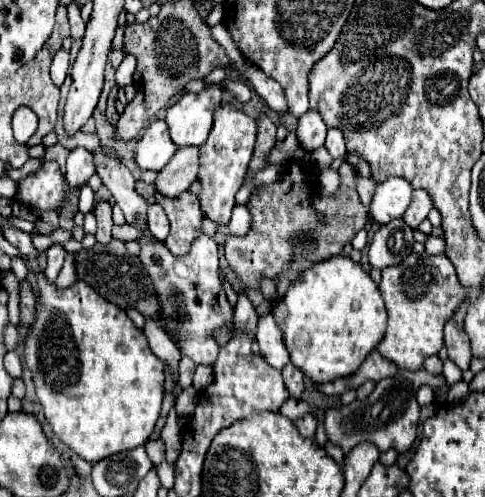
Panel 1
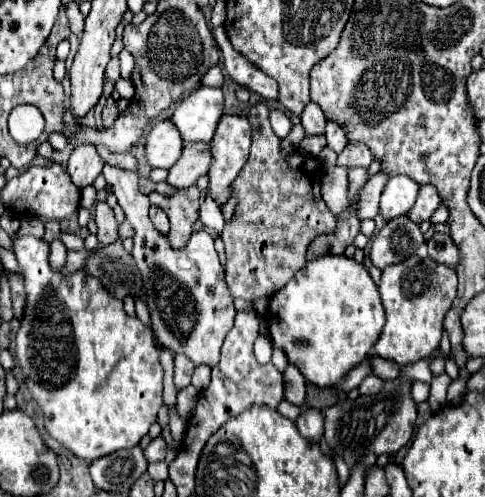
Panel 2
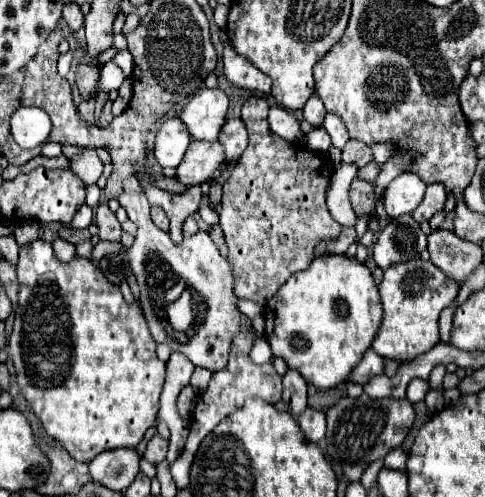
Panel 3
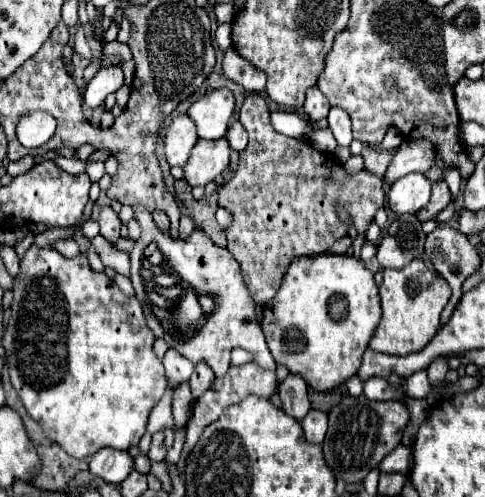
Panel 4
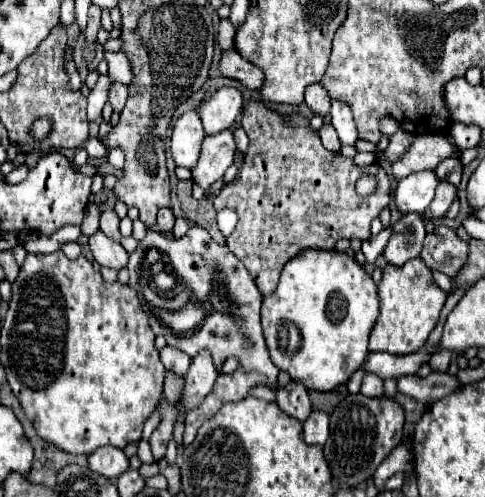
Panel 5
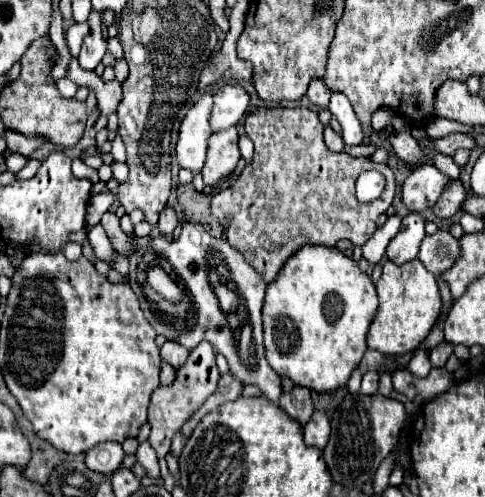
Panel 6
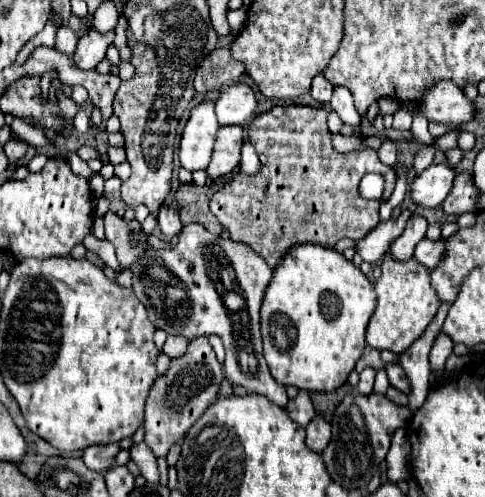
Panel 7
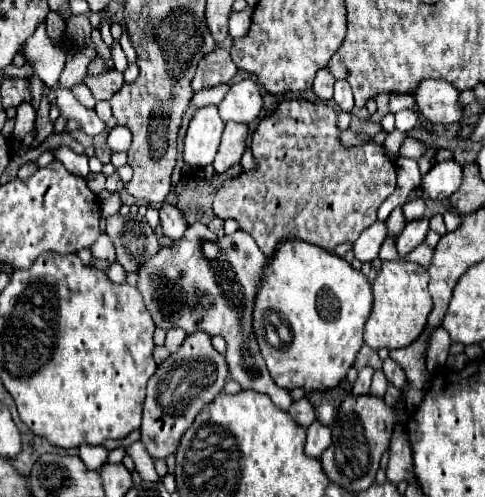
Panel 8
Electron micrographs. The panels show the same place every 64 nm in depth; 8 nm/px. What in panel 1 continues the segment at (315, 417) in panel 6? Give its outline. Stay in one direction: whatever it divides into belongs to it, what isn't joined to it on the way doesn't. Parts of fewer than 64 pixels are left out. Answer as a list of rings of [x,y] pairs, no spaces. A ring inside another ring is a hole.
[[[306,414],[306,416],[298,418],[298,420],[294,420],[294,426],[298,428],[298,432],[300,432],[304,438],[312,438],[312,436],[316,434],[318,420],[316,420],[316,416],[312,416],[312,414]]]

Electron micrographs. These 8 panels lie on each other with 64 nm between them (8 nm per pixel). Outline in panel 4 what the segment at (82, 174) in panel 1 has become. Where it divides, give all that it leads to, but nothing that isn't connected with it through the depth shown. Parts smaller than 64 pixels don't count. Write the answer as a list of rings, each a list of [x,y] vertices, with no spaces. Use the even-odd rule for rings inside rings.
[[[98,160],[96,162],[86,162],[86,174],[92,182],[98,182],[104,174],[104,162],[98,162]]]

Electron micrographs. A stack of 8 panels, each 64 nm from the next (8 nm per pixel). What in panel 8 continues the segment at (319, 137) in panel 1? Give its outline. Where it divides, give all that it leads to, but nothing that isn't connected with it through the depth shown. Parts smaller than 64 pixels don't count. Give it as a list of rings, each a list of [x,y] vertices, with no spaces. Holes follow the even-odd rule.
[[[322,68],[316,78],[314,78],[314,86],[312,86],[312,92],[320,98],[320,100],[330,100],[332,98],[332,86],[334,86],[334,78],[332,74],[328,74],[326,68]]]

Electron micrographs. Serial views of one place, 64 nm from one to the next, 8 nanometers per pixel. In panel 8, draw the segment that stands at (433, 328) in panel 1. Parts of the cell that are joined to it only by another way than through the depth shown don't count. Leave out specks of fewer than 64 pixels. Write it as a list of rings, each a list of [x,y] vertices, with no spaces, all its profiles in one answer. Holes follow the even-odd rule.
[[[408,260],[382,262],[382,270],[378,272],[372,284],[372,292],[374,308],[364,328],[364,342],[374,350],[394,350],[410,346],[422,334],[428,322],[428,312],[432,312],[432,298],[428,292],[428,270]]]

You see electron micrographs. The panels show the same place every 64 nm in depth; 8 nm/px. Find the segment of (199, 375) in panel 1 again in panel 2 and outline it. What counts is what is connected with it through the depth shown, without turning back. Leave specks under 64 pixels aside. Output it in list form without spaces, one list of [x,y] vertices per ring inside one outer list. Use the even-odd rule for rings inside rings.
[[[196,366],[194,376],[192,376],[192,386],[202,392],[204,388],[208,388],[208,384],[210,384],[210,368],[208,366]]]

